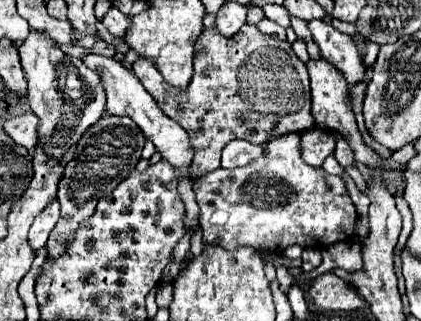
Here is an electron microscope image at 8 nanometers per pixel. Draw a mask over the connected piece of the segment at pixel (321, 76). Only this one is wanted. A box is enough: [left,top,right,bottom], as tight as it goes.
[307,57,405,169]

